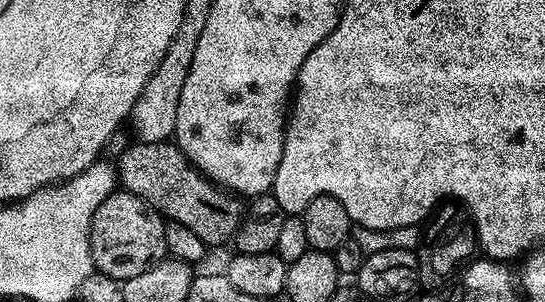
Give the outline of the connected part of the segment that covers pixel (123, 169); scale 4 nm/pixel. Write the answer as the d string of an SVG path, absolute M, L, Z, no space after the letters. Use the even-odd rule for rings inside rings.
M149 139L147 142L132 144L118 159L118 180L123 191L133 192L138 198L145 200L155 212L160 213L165 221L186 226L193 234L198 234L202 242L209 246L224 244L233 239L236 231L243 224L245 213L241 210L241 201L232 192L225 190L215 181L208 179L203 172L199 172L195 165L184 155L184 151L176 147L175 143L159 144L158 141Z

